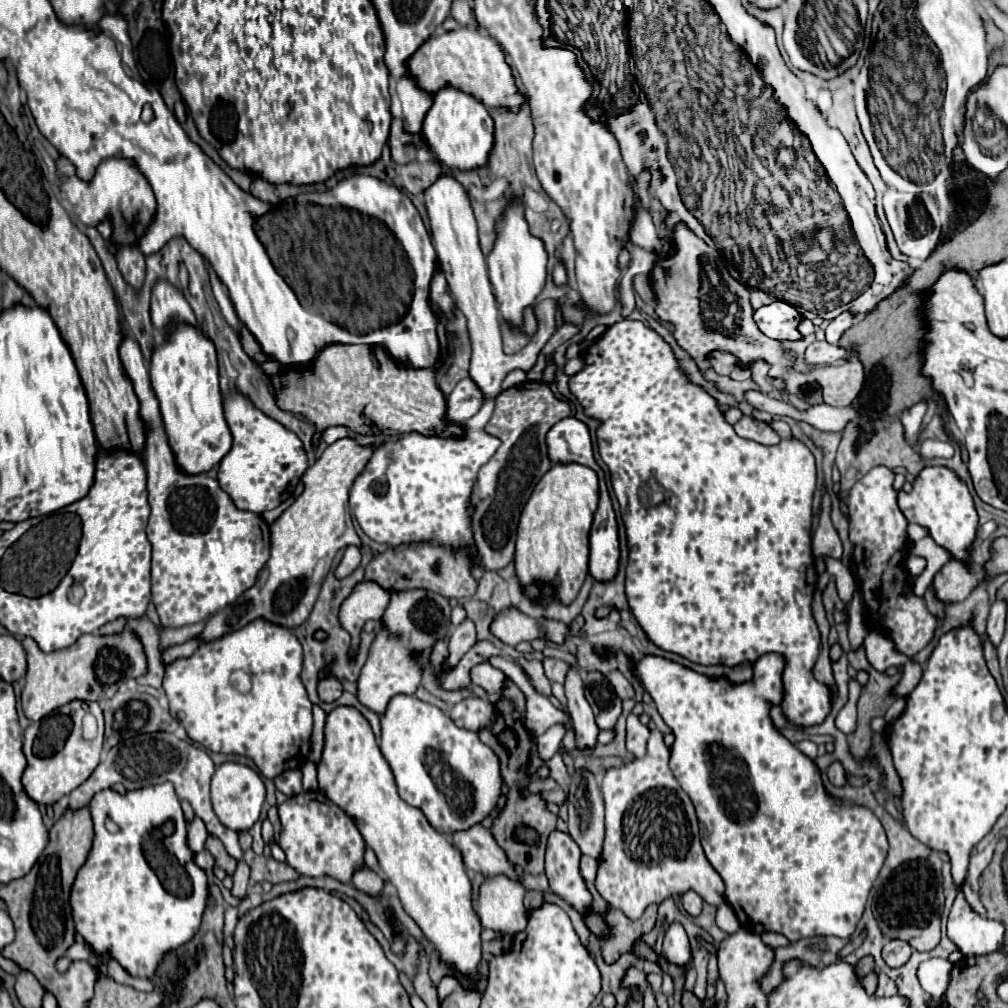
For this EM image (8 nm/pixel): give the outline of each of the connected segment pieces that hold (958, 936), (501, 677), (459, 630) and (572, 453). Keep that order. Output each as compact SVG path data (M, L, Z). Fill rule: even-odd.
M963 895L955 899L947 935L963 955L989 955L1005 949L1005 927L973 913Z
M489 663L475 665L475 669L471 669L471 679L473 679L475 685L485 689L491 703L499 703L505 697L507 675L501 669L497 669Z
M465 619L461 625L457 625L449 637L449 659L447 665L457 665L457 661L475 645L477 633L475 633L475 623L471 619Z
M565 417L547 433L551 461L583 463L591 469L601 469L593 457L589 427L577 417Z

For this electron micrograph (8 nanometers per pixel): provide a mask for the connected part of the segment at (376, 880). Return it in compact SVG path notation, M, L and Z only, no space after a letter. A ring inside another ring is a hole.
M367 865L357 867L357 869L353 871L351 883L353 883L353 887L355 887L357 891L361 891L361 893L365 893L365 895L371 895L371 897L381 895L381 893L383 893L383 887L385 887L385 879L383 879L377 871L369 869Z

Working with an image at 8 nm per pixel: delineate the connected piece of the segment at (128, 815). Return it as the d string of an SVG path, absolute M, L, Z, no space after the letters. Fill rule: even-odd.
M171 783L127 791L127 795L105 789L91 799L89 811L95 825L93 849L71 889L77 933L83 935L95 953L117 959L133 977L151 979L159 957L195 935L209 897L207 875L195 867L191 861L193 853L185 843L187 827L179 799ZM107 815L117 823L117 833L105 829ZM165 825L169 827L167 831L163 831ZM157 845L161 845L163 853L155 853L153 863L149 847L157 849ZM165 885L177 885L175 893L165 889Z

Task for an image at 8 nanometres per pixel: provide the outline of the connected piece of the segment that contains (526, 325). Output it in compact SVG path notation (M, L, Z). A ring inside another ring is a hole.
M527 307L525 311L523 311L523 333L527 333L529 337L533 337L535 335L535 329L537 329L537 325L535 325L535 315L533 315L533 309L531 307Z

